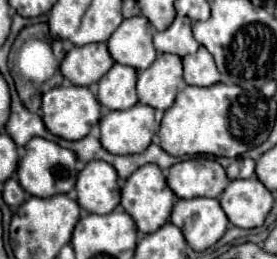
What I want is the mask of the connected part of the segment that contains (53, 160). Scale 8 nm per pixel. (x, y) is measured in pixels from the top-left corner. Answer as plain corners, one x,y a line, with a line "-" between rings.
33,137
25,145
25,157
19,161
19,167
17,167
17,179
19,179
21,187
33,197
53,197
59,193
69,193
77,179
75,161
77,161
77,157
69,149
63,149
61,145
57,145
53,141

